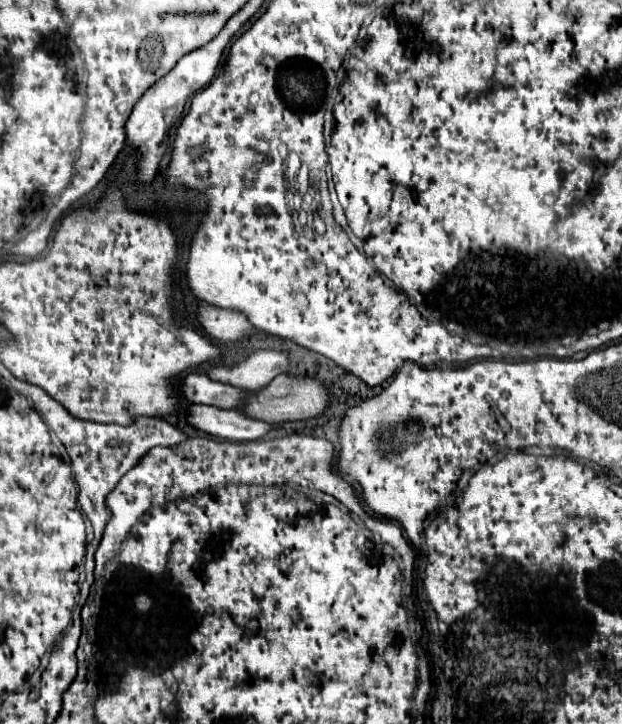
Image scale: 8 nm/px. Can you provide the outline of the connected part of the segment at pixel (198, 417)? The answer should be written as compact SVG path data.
M192 405L188 423L230 441L256 441L272 429L270 423L248 417L242 409L220 409L212 405Z

